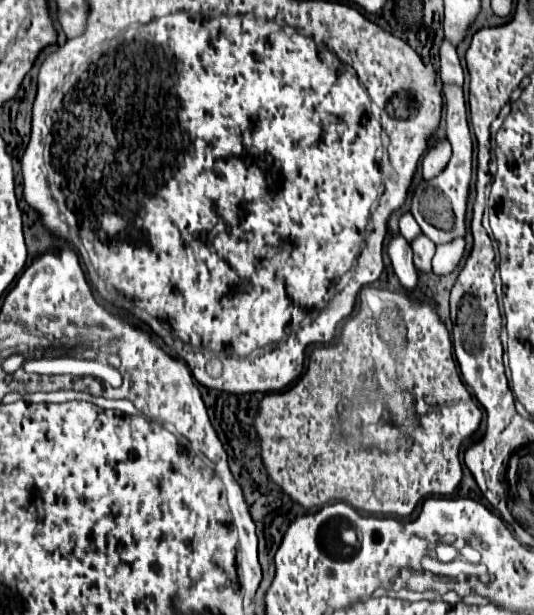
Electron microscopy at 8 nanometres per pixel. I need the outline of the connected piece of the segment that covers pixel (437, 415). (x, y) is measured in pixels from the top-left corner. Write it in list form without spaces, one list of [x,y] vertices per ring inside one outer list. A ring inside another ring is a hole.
[[[366,286],[361,290],[359,303],[361,310],[358,310],[356,317],[349,317],[345,321],[338,343],[318,347],[314,351],[314,353],[318,353],[316,361],[314,361],[314,353],[312,353],[308,371],[304,373],[304,377],[294,387],[290,387],[290,391],[268,393],[260,401],[260,413],[254,421],[254,425],[256,425],[256,431],[260,435],[262,461],[268,469],[270,479],[276,485],[280,485],[280,489],[286,495],[290,495],[296,503],[300,503],[302,507],[310,509],[310,507],[322,507],[322,505],[332,503],[332,501],[344,501],[358,511],[366,511],[366,513],[374,513],[374,515],[406,517],[416,509],[416,505],[422,499],[426,499],[430,495],[450,495],[456,489],[456,485],[462,479],[462,465],[460,465],[460,457],[458,457],[460,443],[479,428],[483,412],[476,403],[476,399],[472,397],[472,393],[466,389],[466,385],[461,380],[453,356],[450,333],[444,327],[444,323],[438,319],[434,307],[430,307],[428,303],[420,303],[420,301],[412,299],[406,293],[382,291],[382,289],[373,286]]]

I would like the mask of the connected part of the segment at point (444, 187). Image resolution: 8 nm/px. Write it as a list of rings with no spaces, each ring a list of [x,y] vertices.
[[[444,85],[444,99],[446,99],[446,135],[452,145],[452,159],[448,167],[442,171],[442,175],[438,175],[434,181],[422,183],[424,191],[420,193],[414,191],[412,209],[410,209],[422,233],[436,245],[450,243],[452,239],[466,235],[466,209],[468,209],[468,193],[472,181],[472,135],[468,127],[462,87]]]

